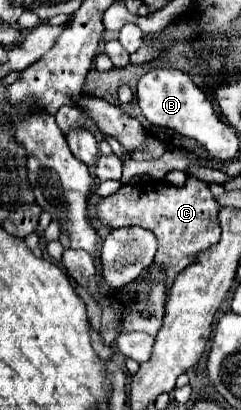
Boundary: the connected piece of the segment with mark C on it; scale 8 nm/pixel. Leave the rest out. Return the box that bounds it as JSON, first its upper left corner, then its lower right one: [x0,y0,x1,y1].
[97,177,221,289]

